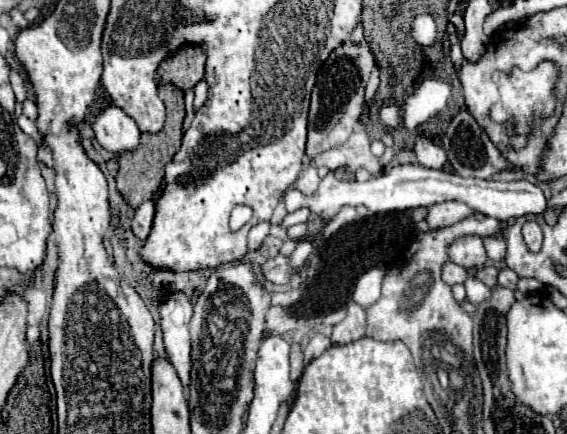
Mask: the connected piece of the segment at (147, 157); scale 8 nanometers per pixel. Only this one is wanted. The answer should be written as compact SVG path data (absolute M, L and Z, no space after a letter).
M159 81L159 97L167 107L167 119L165 127L159 133L141 133L141 143L133 151L123 151L119 157L119 173L117 173L117 189L123 193L123 197L129 201L129 205L135 209L143 201L155 199L159 195L159 187L165 177L165 165L173 159L177 149L181 147L183 139L183 119L185 119L185 91L175 87L173 83L161 83Z

